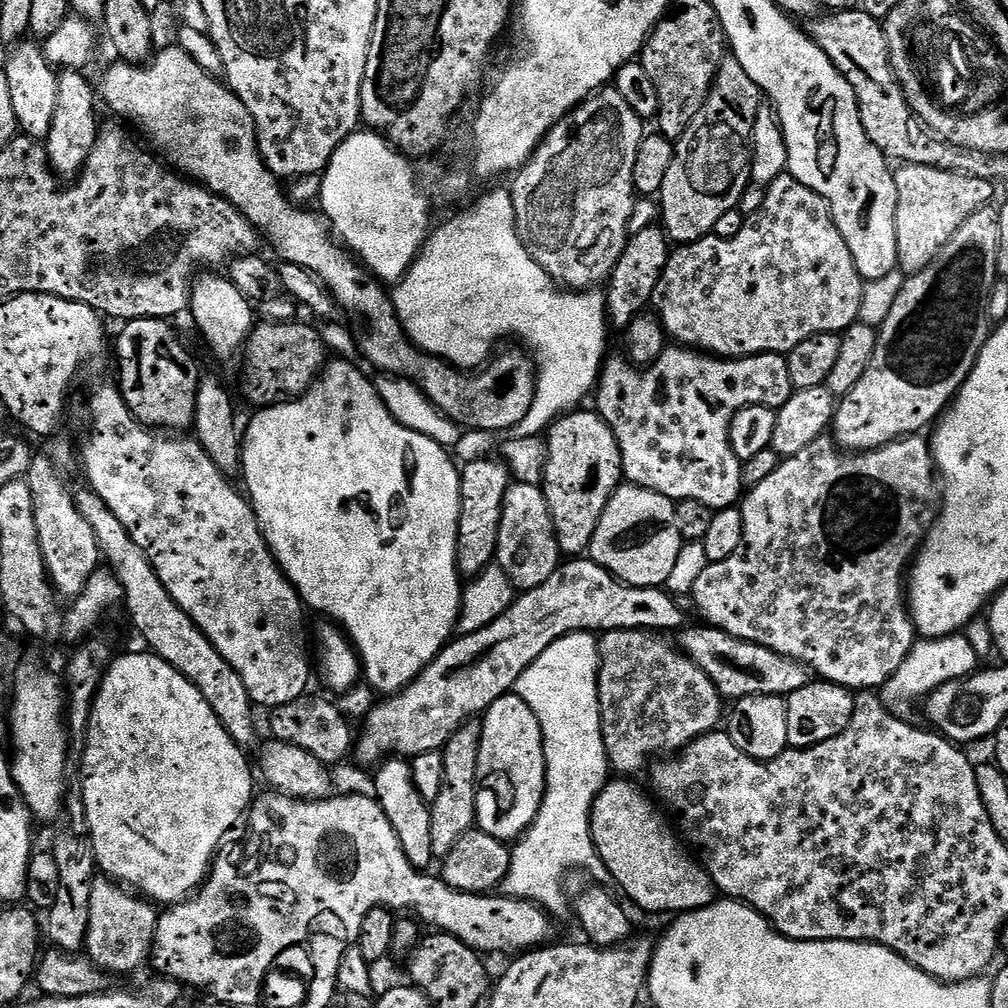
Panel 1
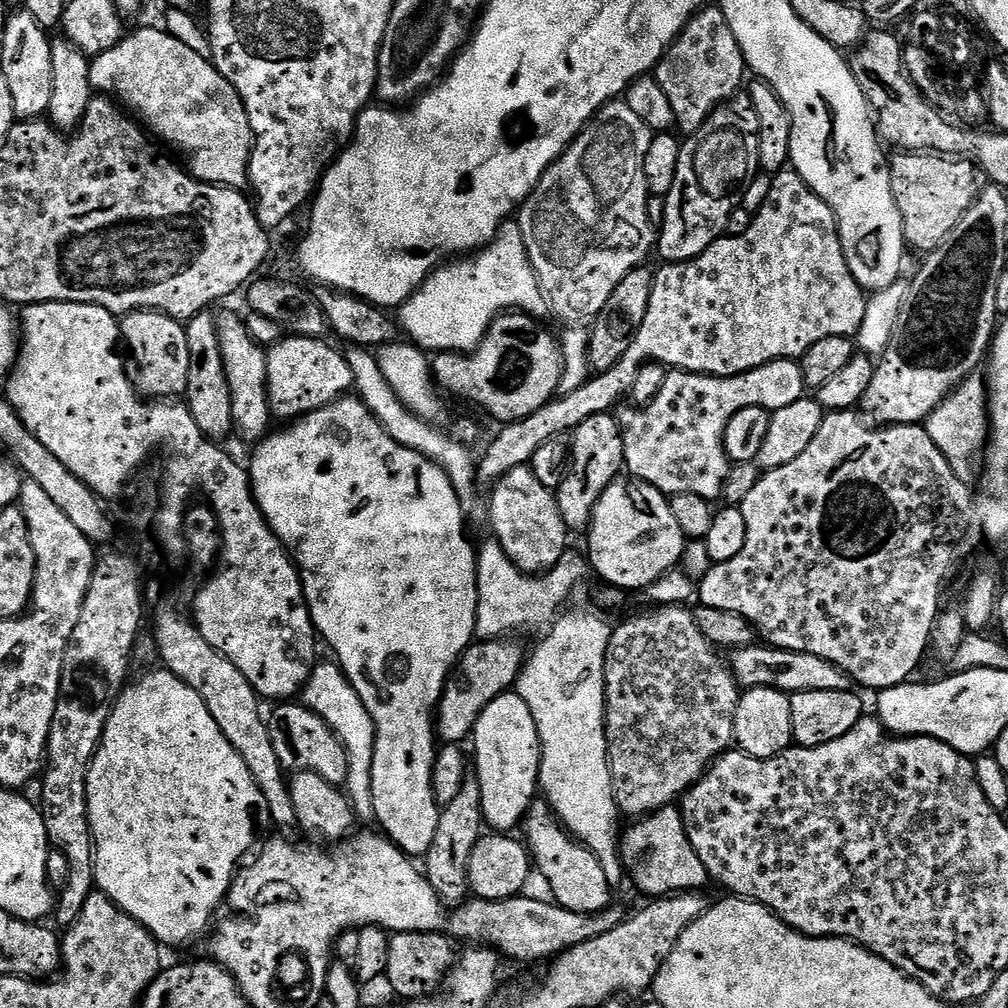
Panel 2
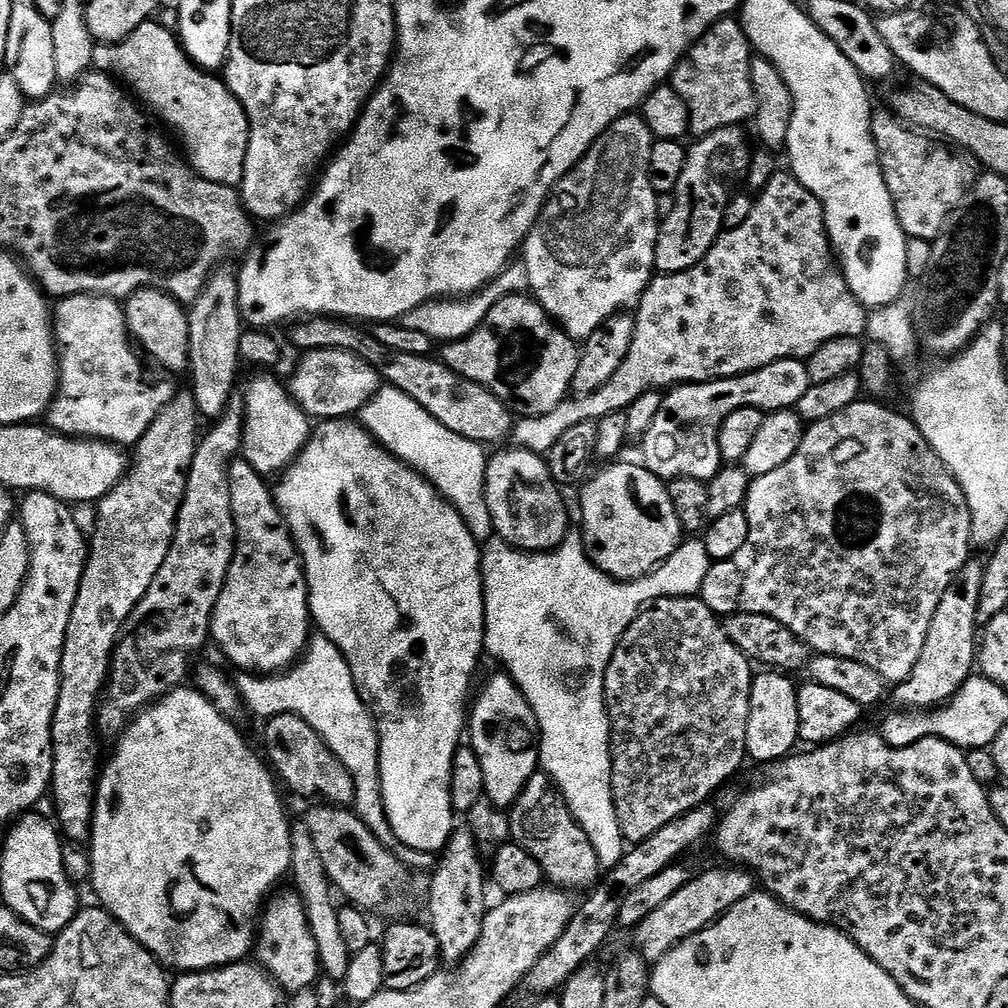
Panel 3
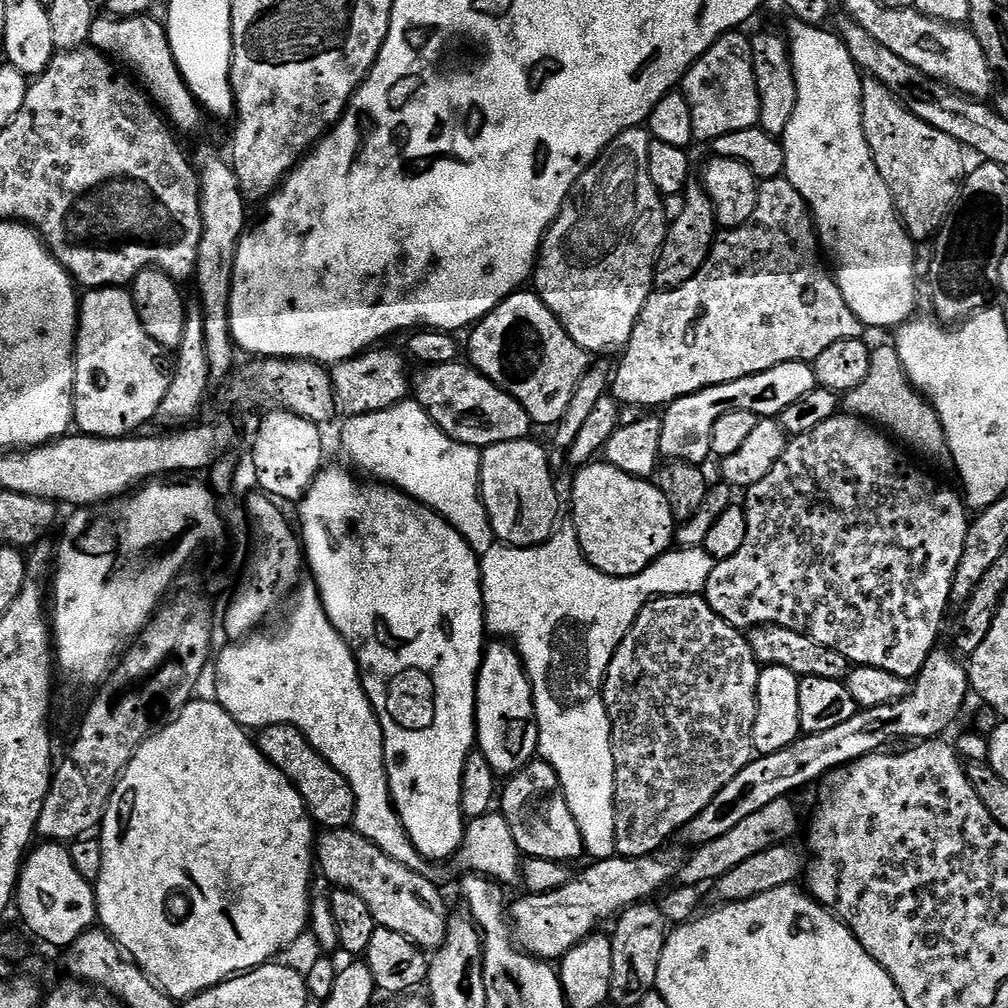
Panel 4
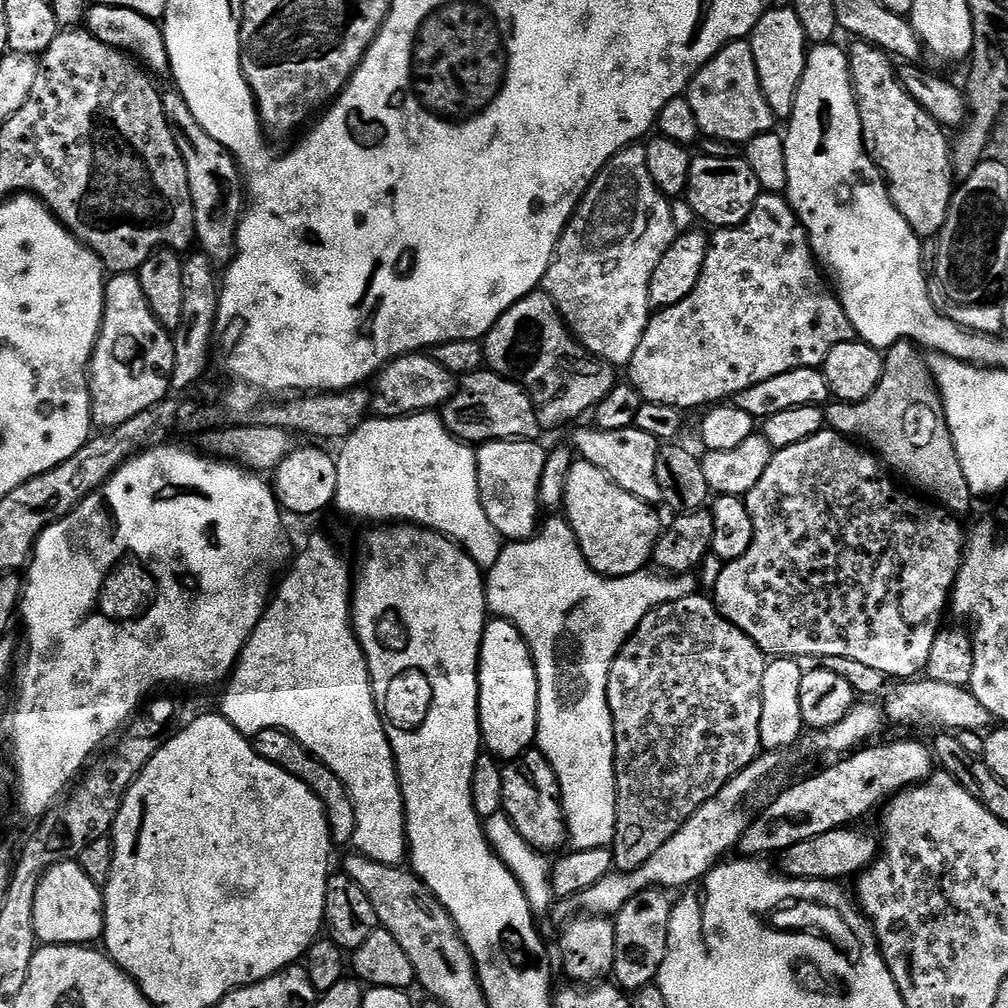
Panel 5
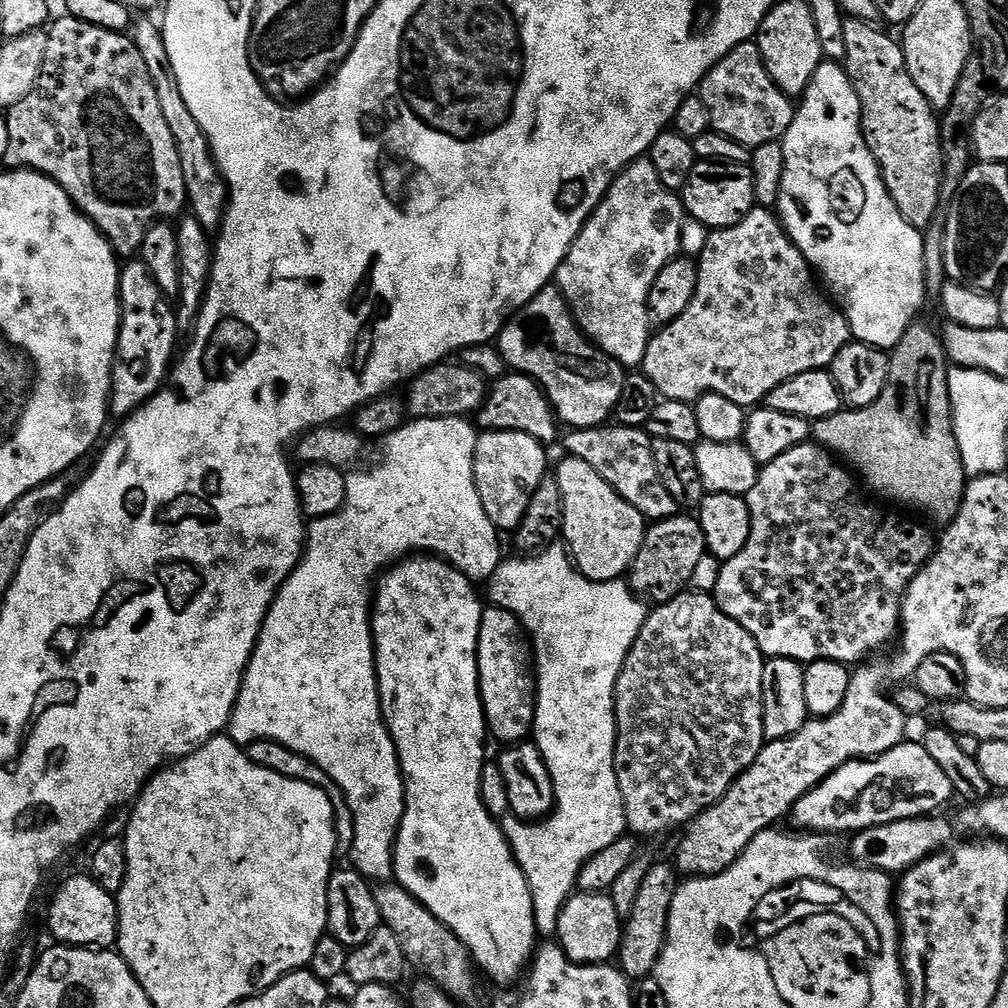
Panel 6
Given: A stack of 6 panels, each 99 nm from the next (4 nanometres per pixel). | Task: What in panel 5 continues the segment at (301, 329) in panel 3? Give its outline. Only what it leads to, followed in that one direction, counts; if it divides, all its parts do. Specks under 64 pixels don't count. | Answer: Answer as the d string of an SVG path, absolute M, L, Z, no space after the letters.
M491 370L463 377L455 394L444 404L442 419L459 440L473 446L489 444L492 440L539 441L542 435L538 414L528 391L516 381Z

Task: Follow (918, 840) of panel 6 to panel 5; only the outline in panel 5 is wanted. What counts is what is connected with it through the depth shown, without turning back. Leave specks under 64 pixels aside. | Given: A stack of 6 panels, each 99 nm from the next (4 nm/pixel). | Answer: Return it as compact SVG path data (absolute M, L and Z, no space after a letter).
M845 826L835 828L826 834L818 834L806 842L798 842L790 846L779 857L778 868L783 875L791 880L830 880L844 882L844 879L858 876L865 868L869 868L882 847L868 832L859 832L859 827Z

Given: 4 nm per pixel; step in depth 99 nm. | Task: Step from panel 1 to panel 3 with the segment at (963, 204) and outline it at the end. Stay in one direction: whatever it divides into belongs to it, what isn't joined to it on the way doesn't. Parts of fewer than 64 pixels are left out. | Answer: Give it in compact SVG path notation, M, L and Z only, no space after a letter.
M888 110L873 111L872 137L904 235L913 241L936 241L950 214L964 201L964 195L976 183L978 165L975 159L951 143L941 142L928 134L917 134Z

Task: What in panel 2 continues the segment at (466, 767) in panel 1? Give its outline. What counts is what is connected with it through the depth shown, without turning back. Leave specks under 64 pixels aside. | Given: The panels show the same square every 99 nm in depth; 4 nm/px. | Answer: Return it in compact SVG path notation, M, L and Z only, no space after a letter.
M469 774L462 782L462 790L458 790L454 802L441 807L438 830L434 830L434 842L430 842L430 850L426 853L428 881L430 886L434 886L434 890L445 905L459 906L469 899L468 871L470 870L470 854L474 854L474 846L480 840L485 828L486 821L482 810L480 779L475 774Z

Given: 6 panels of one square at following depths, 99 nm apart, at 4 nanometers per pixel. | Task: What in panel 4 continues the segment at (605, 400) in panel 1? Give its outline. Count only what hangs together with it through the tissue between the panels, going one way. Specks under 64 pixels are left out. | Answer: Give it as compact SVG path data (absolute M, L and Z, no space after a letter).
M799 360L774 366L774 370L766 370L750 378L738 378L738 382L710 386L686 398L678 398L667 405L662 412L661 457L665 461L681 460L687 464L703 465L704 459L712 456L714 422L718 422L722 414L730 414L734 410L746 410L761 418L776 418L782 410L786 410L786 406L794 406L798 398L806 398L806 394L810 394L817 387L811 363Z

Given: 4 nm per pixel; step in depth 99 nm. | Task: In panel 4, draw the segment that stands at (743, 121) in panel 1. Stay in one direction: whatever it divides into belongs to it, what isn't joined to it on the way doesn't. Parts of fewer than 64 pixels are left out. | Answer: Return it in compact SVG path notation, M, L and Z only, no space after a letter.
M689 183L684 189L685 206L683 213L668 225L668 233L664 235L664 244L660 248L660 254L656 257L656 275L654 284L657 289L677 288L682 282L690 282L694 274L706 262L706 258L712 249L712 243L718 235L718 225L714 206L710 198L704 192L699 183Z

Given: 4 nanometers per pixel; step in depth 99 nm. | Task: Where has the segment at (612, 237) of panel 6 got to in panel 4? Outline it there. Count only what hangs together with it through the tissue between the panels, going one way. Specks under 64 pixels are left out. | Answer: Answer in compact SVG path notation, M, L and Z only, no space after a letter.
M638 127L627 128L622 134L618 134L618 138L614 138L614 142L610 142L610 146L606 146L606 150L600 153L600 157L585 170L582 178L578 178L578 182L570 190L568 203L560 207L558 218L549 226L548 232L540 244L540 255L536 258L534 269L534 281L536 280L534 291L536 295L542 298L542 302L546 302L546 306L558 318L558 322L564 327L566 334L570 334L570 338L574 338L574 342L578 342L578 346L582 346L584 351L589 354L608 352L611 348L623 349L634 330L634 326L640 321L642 306L654 291L656 257L659 256L660 248L664 244L664 235L668 233L669 224L663 216L661 194L654 186L654 182L650 182L649 143L650 137L647 131L643 127Z

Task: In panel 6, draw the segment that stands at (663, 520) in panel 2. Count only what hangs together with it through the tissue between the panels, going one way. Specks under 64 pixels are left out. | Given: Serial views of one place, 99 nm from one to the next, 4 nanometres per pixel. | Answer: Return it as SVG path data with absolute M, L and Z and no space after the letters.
M565 455L564 461L554 468L558 486L562 486L564 518L562 540L566 545L576 568L591 580L606 582L619 580L631 569L634 558L644 541L646 521L630 502L619 496L594 470L594 466L582 462L582 458Z

